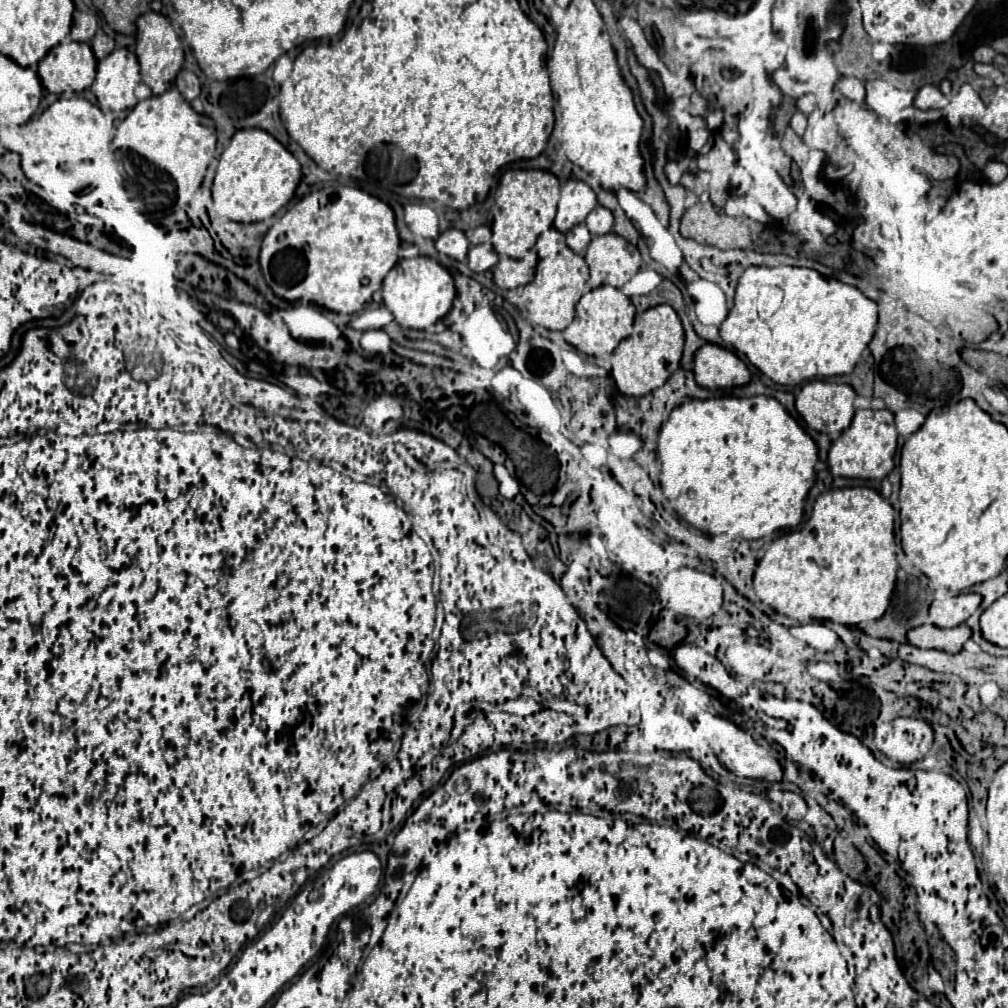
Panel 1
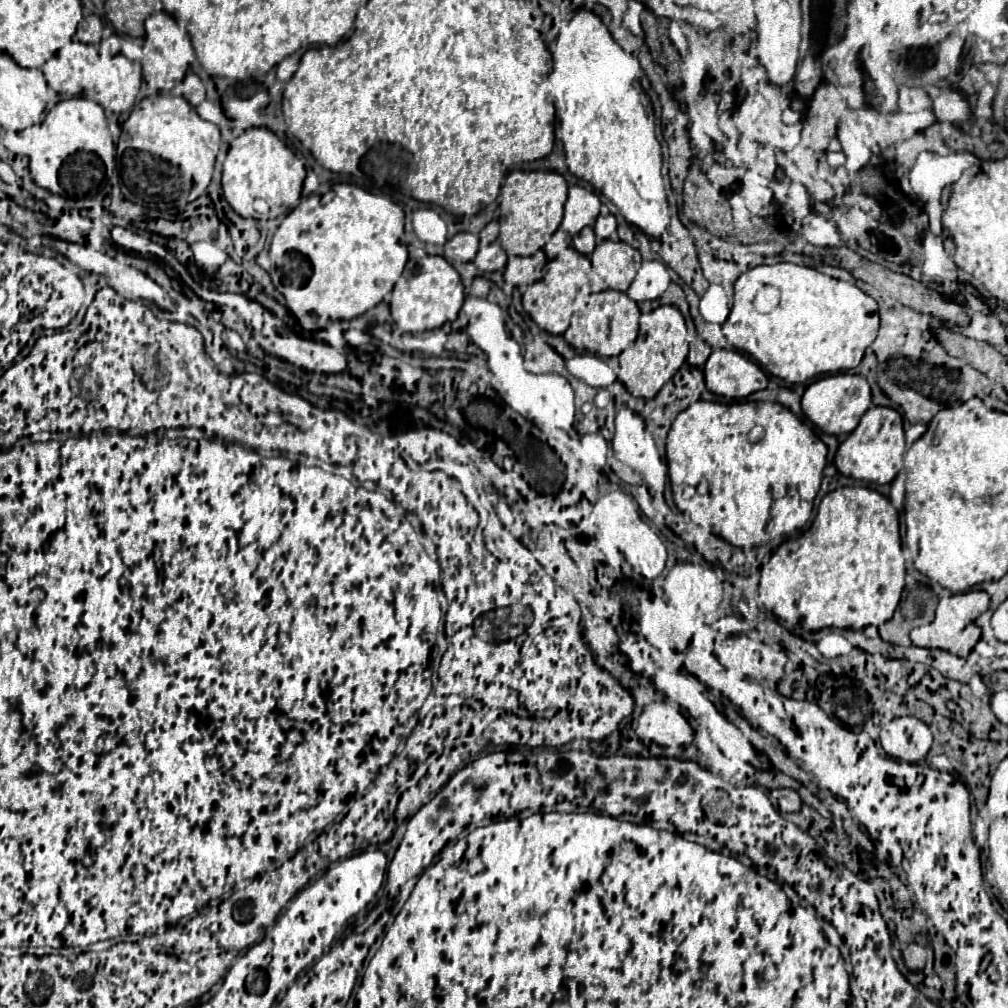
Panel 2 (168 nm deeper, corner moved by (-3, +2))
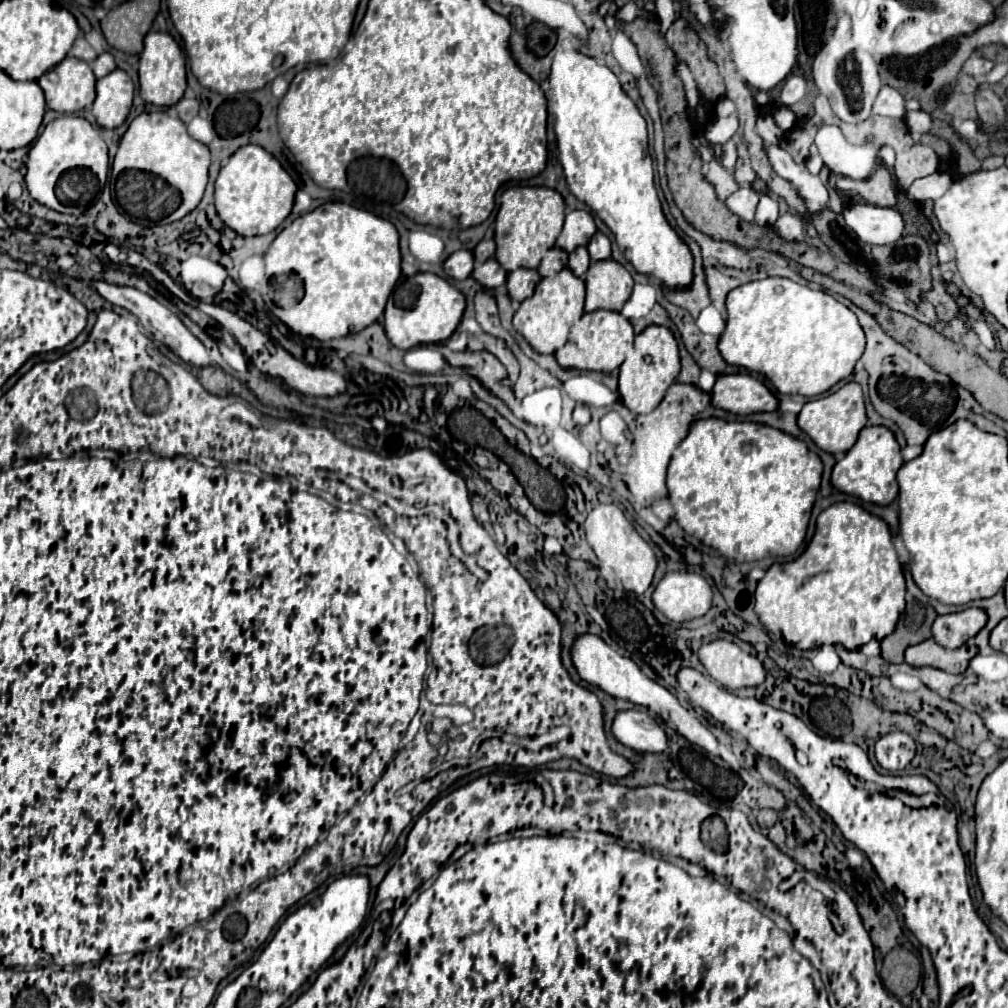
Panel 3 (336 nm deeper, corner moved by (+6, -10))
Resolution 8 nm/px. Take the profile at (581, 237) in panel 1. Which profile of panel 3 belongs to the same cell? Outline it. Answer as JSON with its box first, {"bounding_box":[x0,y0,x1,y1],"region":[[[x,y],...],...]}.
{"bounding_box":[569,246,591,276],"region":[[[585,246],[583,248],[575,248],[575,252],[569,254],[569,268],[571,268],[571,272],[575,276],[583,276],[587,272],[589,264],[591,264],[591,260],[589,260],[589,252],[587,252]]]}

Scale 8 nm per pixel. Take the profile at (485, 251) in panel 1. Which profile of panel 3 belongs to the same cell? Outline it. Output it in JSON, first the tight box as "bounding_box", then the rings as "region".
{"bounding_box":[473,258,507,288],"region":[[[489,258],[489,260],[483,262],[481,266],[475,266],[473,278],[475,278],[483,288],[497,288],[497,286],[505,284],[507,272],[499,266],[499,262],[497,262],[495,258]]]}

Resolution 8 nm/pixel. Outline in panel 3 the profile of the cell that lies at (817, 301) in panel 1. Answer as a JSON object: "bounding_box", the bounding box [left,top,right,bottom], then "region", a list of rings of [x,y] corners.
{"bounding_box":[719,278,865,396],"region":[[[765,278],[765,280],[757,280],[757,282],[751,282],[751,284],[743,284],[735,290],[731,290],[727,294],[727,326],[719,338],[719,352],[721,356],[727,360],[727,364],[731,366],[741,366],[753,374],[759,374],[763,378],[767,378],[775,388],[777,392],[781,394],[801,394],[801,396],[817,396],[817,394],[823,394],[827,392],[831,386],[835,386],[839,380],[845,380],[853,374],[853,368],[855,368],[855,362],[861,358],[863,350],[865,350],[865,334],[863,334],[863,328],[857,320],[857,316],[841,302],[837,302],[829,292],[823,292],[823,290],[813,290],[809,286],[801,286],[789,278]]]}

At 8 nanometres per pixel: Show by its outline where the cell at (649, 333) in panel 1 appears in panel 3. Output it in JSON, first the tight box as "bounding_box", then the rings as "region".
{"bounding_box":[619,326,681,414],"region":[[[647,326],[635,336],[633,354],[619,366],[621,402],[635,414],[649,414],[665,396],[681,370],[679,348],[673,332],[665,326]]]}

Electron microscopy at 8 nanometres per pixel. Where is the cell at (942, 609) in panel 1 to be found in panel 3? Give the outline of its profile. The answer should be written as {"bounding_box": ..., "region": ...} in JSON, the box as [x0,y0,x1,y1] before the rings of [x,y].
{"bounding_box":[933,608,987,648],"region":[[[967,608],[965,612],[945,614],[933,622],[933,634],[937,644],[945,648],[957,648],[973,638],[987,622],[987,614],[981,608]]]}

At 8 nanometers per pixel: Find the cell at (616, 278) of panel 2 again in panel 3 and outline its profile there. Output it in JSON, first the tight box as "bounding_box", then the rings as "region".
{"bounding_box":[583,260,633,312],"region":[[[599,260],[589,266],[583,275],[587,284],[587,300],[585,310],[615,310],[619,312],[627,298],[631,296],[633,278],[629,270],[615,260]]]}

